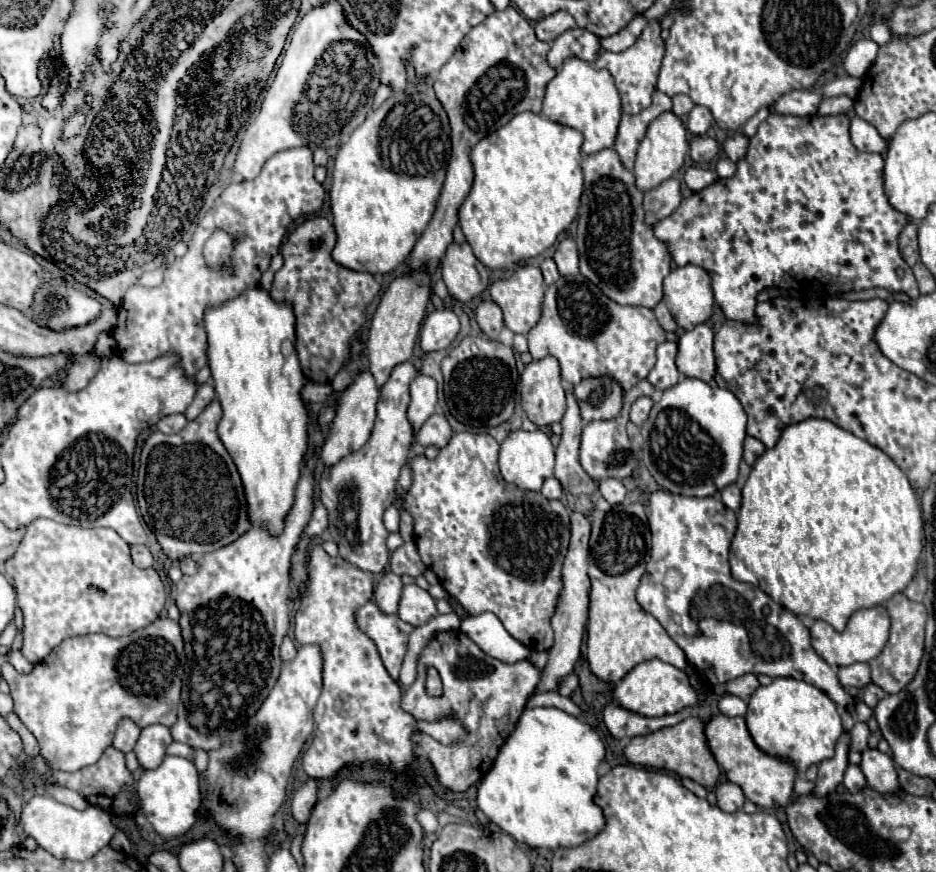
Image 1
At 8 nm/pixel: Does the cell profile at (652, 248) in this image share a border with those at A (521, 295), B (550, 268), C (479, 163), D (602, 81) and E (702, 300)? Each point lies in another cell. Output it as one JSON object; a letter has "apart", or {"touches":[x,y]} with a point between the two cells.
{"A":"apart","B":"apart","C":{"touches":[582,189]},"D":{"touches":[597,152]},"E":{"touches":[663,280]}}

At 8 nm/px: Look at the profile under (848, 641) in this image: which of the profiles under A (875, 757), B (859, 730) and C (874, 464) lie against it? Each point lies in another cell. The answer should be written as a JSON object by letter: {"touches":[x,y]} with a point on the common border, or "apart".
{"A":"apart","B":"apart","C":{"touches":[848,619]}}

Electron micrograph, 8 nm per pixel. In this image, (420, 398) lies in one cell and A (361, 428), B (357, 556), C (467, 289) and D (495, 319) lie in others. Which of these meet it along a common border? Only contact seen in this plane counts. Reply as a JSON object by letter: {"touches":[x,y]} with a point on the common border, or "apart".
{"A":"apart","B":{"touches":[408,405]},"C":"apart","D":"apart"}

